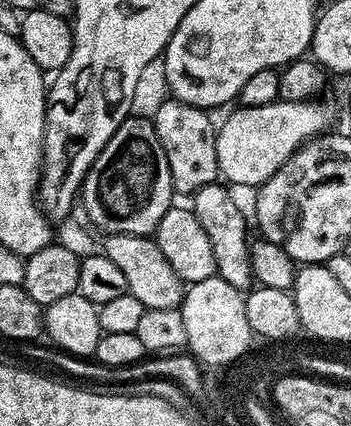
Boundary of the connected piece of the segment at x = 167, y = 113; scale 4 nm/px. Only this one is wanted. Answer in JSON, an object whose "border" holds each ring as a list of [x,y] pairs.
{"border":[[[167,100],[155,107],[150,121],[158,140],[162,144],[162,152],[166,152],[166,160],[172,177],[172,189],[177,195],[191,196],[202,186],[217,181],[220,165],[216,159],[216,131],[208,119],[207,109],[191,106],[185,102]]]}

